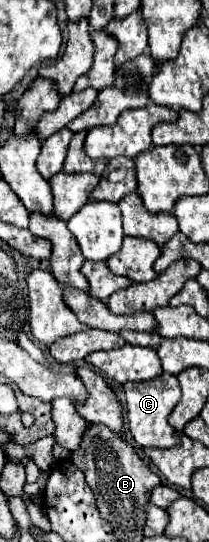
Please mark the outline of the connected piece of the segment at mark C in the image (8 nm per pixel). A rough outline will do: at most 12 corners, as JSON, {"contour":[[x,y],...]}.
{"contour":[[176,375],[124,383],[128,427],[138,447],[174,447],[168,415]]}

